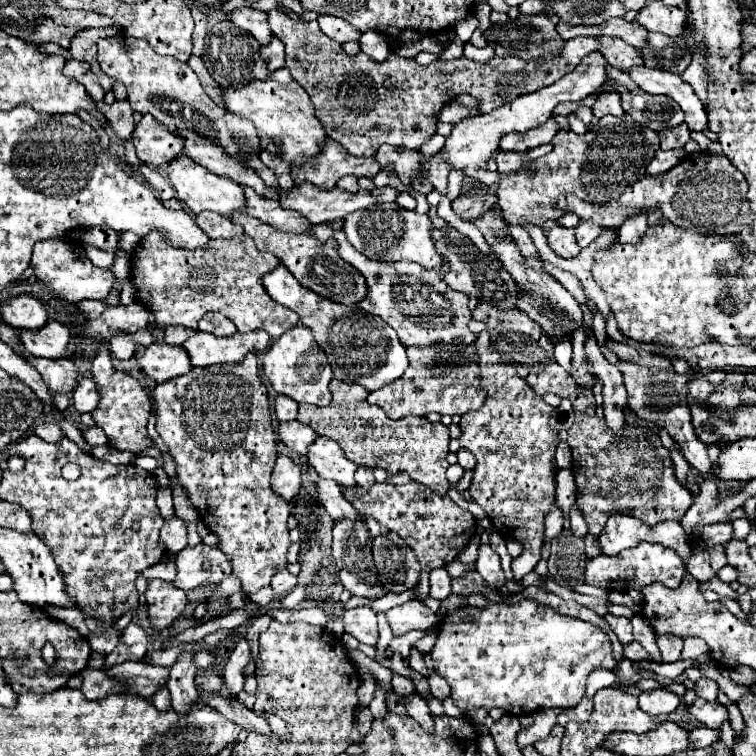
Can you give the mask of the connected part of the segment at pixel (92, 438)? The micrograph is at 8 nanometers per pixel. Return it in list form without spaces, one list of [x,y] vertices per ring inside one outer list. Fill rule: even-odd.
[[[95,425],[95,427],[89,427],[83,431],[83,437],[89,445],[107,445],[107,437],[105,433]]]

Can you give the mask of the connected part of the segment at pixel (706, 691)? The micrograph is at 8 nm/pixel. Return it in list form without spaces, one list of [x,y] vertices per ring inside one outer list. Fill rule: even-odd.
[[[701,677],[697,683],[695,683],[695,693],[705,699],[705,701],[715,701],[717,695],[719,695],[719,685],[713,681],[713,679],[707,679],[707,677]]]

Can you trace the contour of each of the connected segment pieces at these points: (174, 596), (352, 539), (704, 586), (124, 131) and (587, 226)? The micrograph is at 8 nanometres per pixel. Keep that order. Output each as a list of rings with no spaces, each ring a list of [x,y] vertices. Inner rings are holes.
[[[147,579],[145,597],[149,605],[149,619],[153,623],[153,629],[157,631],[171,625],[187,603],[185,591],[177,589],[171,581],[165,579]]]
[[[351,519],[335,521],[335,527],[333,527],[333,557],[335,557],[335,565],[339,569],[339,579],[341,579],[343,587],[347,591],[351,591],[355,597],[375,599],[381,593],[385,593],[385,587],[381,585],[381,581],[377,577],[377,569],[373,565],[371,537],[369,537],[369,531],[363,523],[351,521]]]
[[[717,576],[712,581],[701,582],[699,585],[701,592],[712,590],[720,595],[725,595],[737,601],[738,593],[731,589],[730,585],[721,581]]]
[[[127,99],[121,101],[113,101],[111,105],[107,105],[105,101],[97,103],[97,109],[105,115],[105,119],[109,121],[111,129],[115,131],[115,135],[125,141],[131,137],[133,129],[135,129],[135,111],[131,109]]]
[[[581,221],[575,227],[575,237],[577,237],[579,247],[587,247],[589,243],[593,243],[601,231],[603,231],[603,227],[597,227],[593,221]]]

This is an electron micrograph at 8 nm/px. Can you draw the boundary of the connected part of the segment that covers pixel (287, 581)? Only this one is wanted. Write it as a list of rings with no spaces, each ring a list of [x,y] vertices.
[[[287,569],[275,573],[271,579],[271,587],[275,593],[289,593],[289,591],[293,591],[295,585],[297,585],[297,577],[291,575]]]

